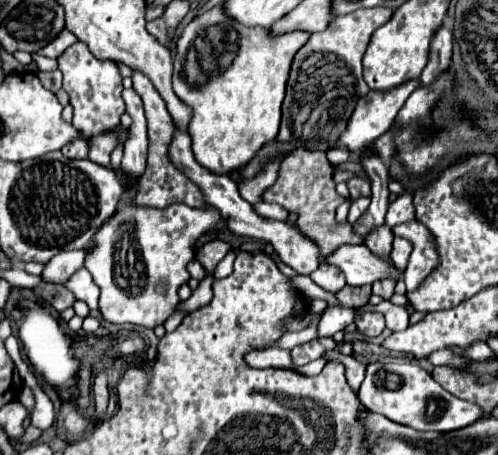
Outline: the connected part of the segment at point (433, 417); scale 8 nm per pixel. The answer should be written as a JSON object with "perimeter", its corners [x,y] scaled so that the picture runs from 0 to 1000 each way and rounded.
{"perimeter":[[[747,796],[735,804],[735,831],[719,862],[723,884],[775,919],[823,936],[831,945],[876,945],[876,949],[904,949],[928,936],[956,927],[968,914],[964,892],[912,875],[900,857],[892,857],[863,818],[843,809],[831,796]]]}

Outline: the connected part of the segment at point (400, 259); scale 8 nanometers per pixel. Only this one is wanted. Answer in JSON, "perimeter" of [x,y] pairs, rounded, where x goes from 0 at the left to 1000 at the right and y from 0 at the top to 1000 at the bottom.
{"perimeter":[[[795,519],[795,523],[791,523],[787,567],[791,567],[791,580],[799,580],[807,598],[815,593],[815,576],[821,571],[827,547],[827,534],[815,527],[815,523],[803,523],[803,519]]]}

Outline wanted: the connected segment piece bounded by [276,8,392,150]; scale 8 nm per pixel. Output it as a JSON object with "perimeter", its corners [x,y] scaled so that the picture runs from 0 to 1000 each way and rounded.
{"perimeter":[[[783,18],[715,22],[675,35],[651,70],[622,79],[586,132],[574,215],[566,229],[566,273],[554,299],[558,308],[582,308],[594,325],[610,321],[622,330],[659,330],[675,316],[719,215],[743,198],[727,171],[727,123],[739,105],[747,70],[775,53],[783,35]]]}

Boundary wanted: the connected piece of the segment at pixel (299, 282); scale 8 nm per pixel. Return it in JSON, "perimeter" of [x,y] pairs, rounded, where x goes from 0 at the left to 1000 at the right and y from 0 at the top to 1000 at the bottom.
{"perimeter":[[[590,607],[590,611],[582,611],[582,615],[586,615],[590,633],[594,633],[598,642],[606,642],[610,651],[643,655],[643,659],[655,659],[659,668],[671,668],[671,664],[675,664],[671,646],[659,646],[655,637],[647,637],[643,629],[635,629],[635,624],[622,615],[622,607]]]}

